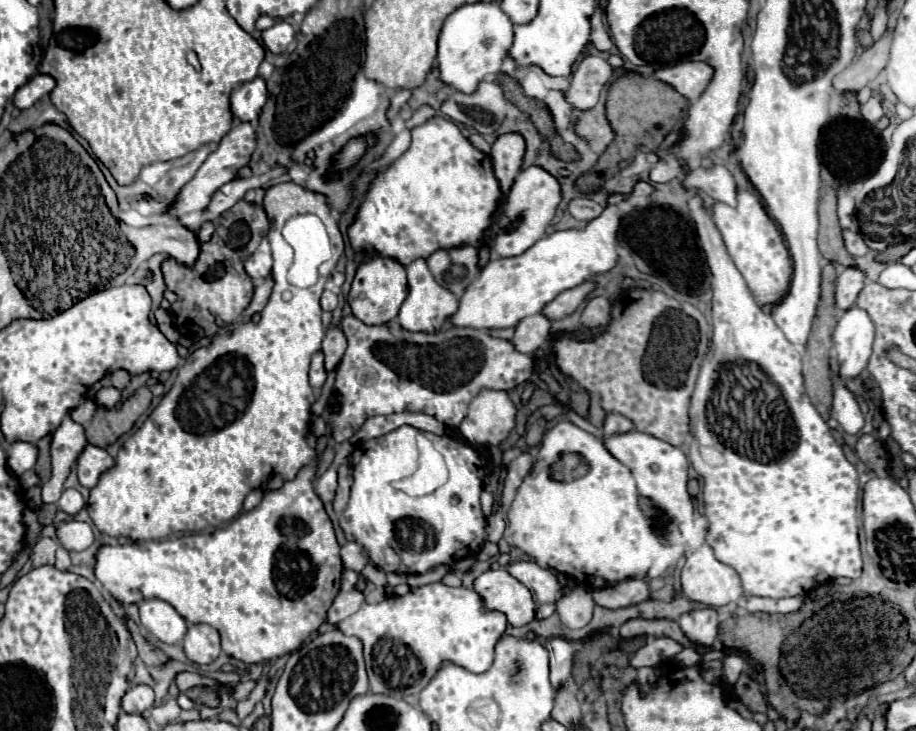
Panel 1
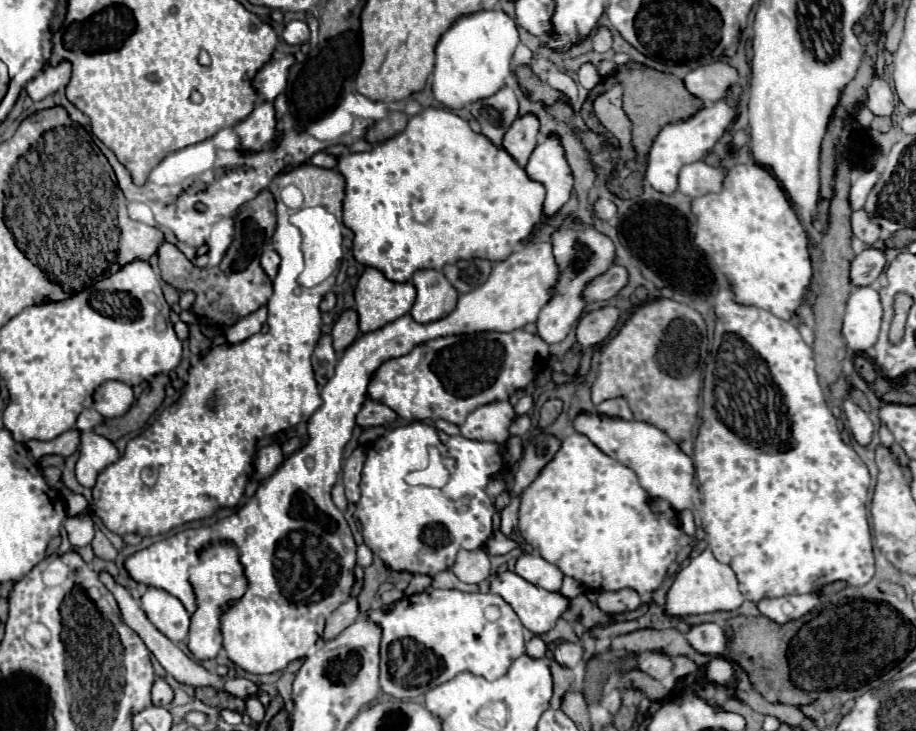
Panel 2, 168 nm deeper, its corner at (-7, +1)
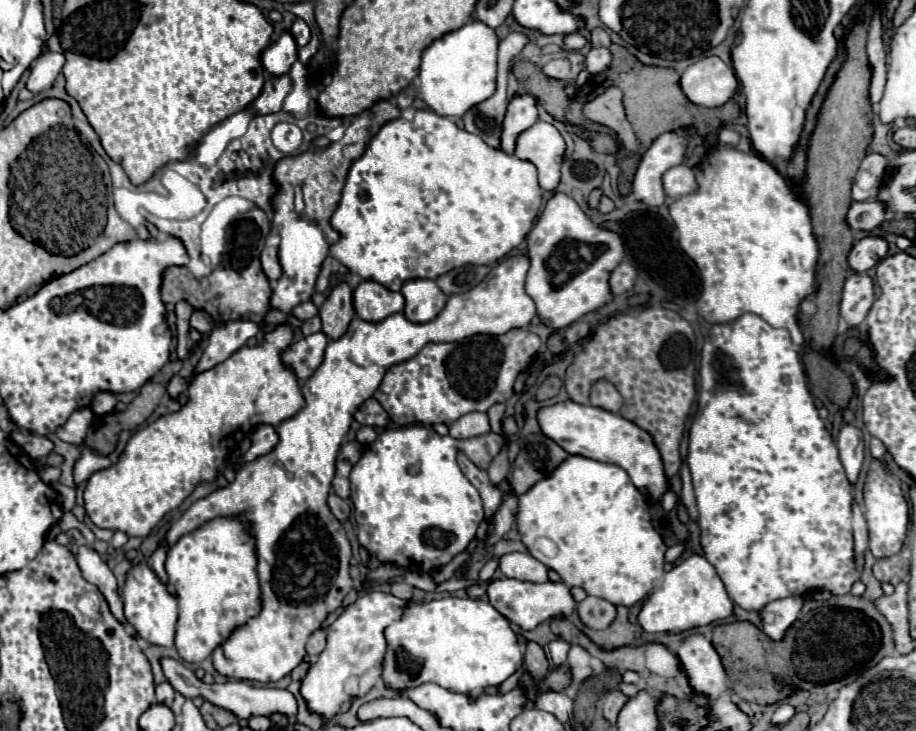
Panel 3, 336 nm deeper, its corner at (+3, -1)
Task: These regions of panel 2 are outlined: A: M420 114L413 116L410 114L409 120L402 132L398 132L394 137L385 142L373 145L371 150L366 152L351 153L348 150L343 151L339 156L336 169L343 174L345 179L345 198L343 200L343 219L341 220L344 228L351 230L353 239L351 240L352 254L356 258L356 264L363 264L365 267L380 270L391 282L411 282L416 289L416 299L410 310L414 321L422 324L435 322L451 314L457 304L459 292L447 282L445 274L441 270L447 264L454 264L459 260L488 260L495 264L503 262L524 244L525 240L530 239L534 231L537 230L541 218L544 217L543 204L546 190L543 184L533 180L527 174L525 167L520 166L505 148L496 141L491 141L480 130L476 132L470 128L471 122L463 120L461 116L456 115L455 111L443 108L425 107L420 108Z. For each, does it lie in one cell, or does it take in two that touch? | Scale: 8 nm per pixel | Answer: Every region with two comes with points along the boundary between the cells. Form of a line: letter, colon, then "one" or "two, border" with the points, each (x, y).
A: two, border (440, 271), (431, 268), (418, 269), (411, 276), (411, 281)

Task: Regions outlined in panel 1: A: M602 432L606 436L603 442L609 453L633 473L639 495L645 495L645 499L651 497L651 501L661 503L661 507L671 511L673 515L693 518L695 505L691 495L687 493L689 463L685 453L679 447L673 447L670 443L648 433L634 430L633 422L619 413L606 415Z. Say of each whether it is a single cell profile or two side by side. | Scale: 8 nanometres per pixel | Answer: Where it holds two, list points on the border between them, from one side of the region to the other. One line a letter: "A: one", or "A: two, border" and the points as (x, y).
A: two, border (634, 430), (620, 434), (606, 437)

